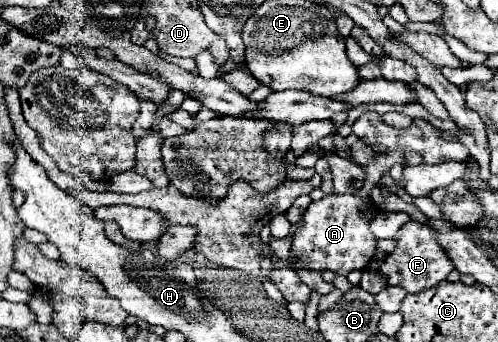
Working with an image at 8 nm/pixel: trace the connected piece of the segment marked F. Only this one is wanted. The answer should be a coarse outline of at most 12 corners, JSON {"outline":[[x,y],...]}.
{"outline":[[408,221],[378,273],[388,285],[420,293],[454,265],[436,229]]}

